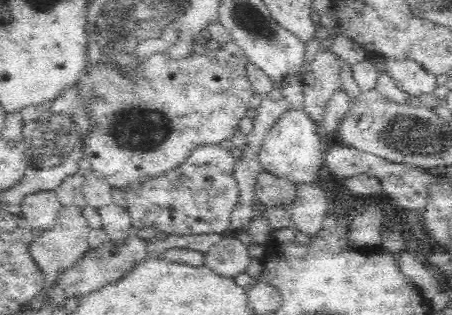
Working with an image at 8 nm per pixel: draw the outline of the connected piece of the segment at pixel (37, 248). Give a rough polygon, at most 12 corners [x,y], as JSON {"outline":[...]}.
{"outline":[[62,207],[27,244],[48,283],[90,249],[84,212]]}

